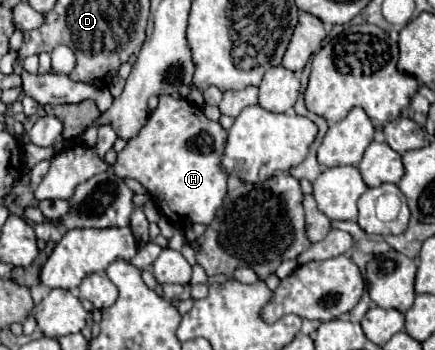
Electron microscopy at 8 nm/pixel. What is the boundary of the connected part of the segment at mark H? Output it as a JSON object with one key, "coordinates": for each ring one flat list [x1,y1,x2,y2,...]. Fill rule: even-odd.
{"coordinates":[[160,95,160,103,156,111,150,113,146,125,142,127,140,135,132,139,122,153,118,153,118,161,112,167,118,177,132,177,144,185,150,195,154,195,154,203,162,211,162,215,174,223,176,227,186,227,192,223,208,225,216,209,222,205,222,199,226,195,226,179,228,175,220,167,220,159,226,145,226,131,220,127,220,123,210,121,204,117,202,109,196,105,190,105,186,99,174,99,170,95]]}

